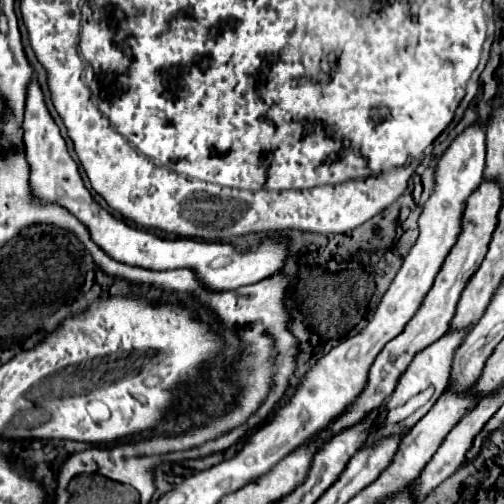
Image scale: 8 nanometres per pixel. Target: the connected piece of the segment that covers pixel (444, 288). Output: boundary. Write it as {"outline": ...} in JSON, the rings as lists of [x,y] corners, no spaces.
{"outline":[[[485,178],[477,190],[467,198],[465,210],[463,210],[463,220],[461,220],[461,232],[459,238],[455,242],[455,246],[451,248],[449,256],[445,258],[433,288],[427,292],[421,308],[415,312],[415,316],[407,322],[405,330],[395,336],[391,342],[385,344],[385,348],[379,352],[379,356],[375,358],[375,364],[371,366],[369,372],[369,382],[367,382],[367,392],[363,392],[363,400],[359,400],[359,404],[355,404],[353,412],[343,416],[343,420],[339,422],[339,426],[335,424],[335,428],[331,428],[331,432],[339,432],[339,428],[343,428],[345,424],[355,424],[355,420],[361,420],[367,412],[371,412],[373,408],[381,406],[391,392],[395,390],[395,384],[399,380],[399,376],[407,370],[409,362],[413,360],[415,352],[423,350],[427,344],[433,344],[439,336],[443,336],[443,330],[449,328],[451,318],[455,316],[455,306],[457,300],[463,292],[463,288],[467,286],[467,282],[471,280],[471,276],[477,272],[477,268],[481,266],[485,254],[487,254],[487,246],[491,242],[491,234],[497,228],[497,212],[501,208],[501,184],[495,178]]]}

